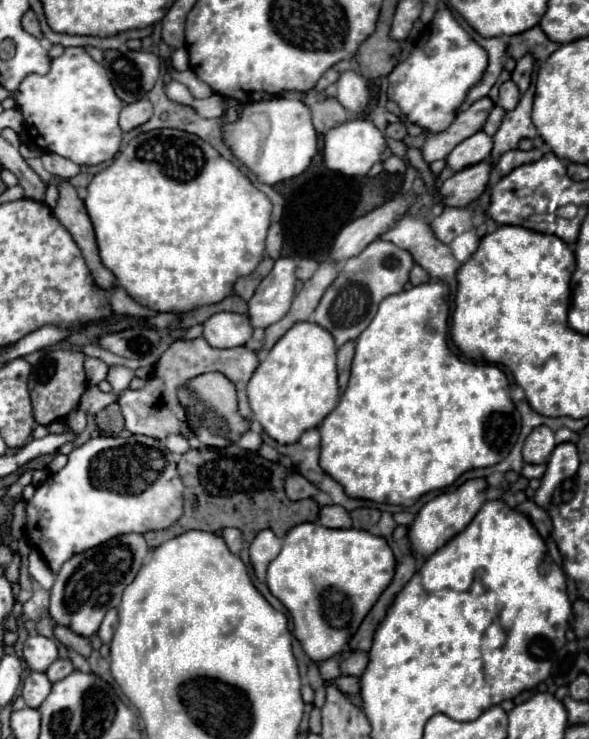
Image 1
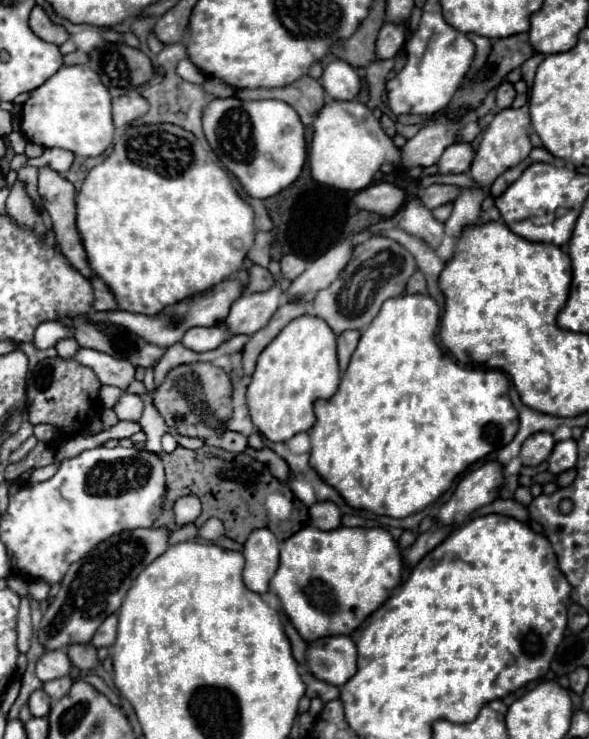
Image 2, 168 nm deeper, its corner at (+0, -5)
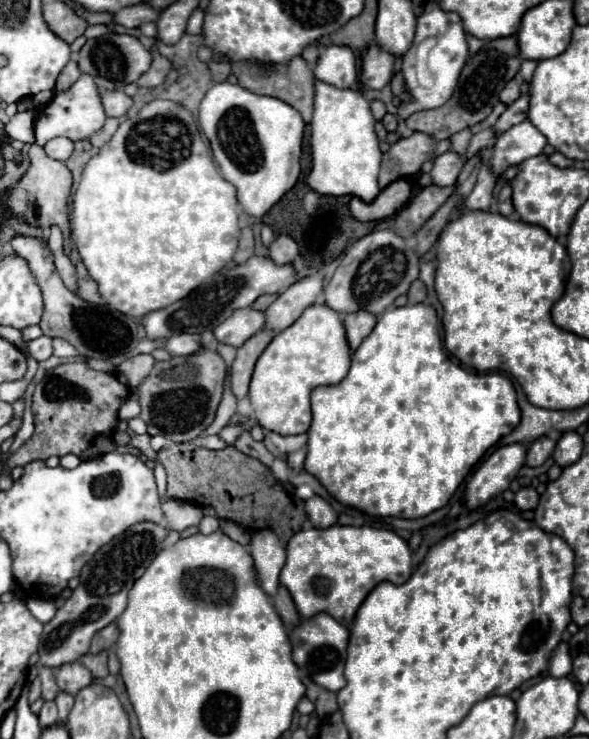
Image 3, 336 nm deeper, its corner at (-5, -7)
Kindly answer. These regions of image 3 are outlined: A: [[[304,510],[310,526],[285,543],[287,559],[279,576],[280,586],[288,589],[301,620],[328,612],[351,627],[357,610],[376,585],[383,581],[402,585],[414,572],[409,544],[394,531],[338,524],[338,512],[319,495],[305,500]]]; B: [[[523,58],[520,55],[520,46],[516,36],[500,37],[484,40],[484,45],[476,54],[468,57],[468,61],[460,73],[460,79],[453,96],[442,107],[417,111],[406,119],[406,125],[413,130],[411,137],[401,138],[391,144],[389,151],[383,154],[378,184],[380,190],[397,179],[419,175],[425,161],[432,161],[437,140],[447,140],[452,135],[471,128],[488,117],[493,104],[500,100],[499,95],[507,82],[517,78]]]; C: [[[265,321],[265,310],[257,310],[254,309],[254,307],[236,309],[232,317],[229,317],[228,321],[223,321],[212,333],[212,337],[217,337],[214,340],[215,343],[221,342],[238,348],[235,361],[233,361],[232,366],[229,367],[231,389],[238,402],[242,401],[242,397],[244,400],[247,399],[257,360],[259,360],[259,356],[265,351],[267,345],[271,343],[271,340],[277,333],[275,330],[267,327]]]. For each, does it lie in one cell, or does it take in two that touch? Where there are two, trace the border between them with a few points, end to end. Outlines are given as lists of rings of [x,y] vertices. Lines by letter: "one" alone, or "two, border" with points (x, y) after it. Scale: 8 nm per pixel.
A: two, border (337, 524), (327, 528), (310, 526)
B: two, border (414, 132), (426, 132), (436, 140)
C: two, border (266, 326), (249, 336), (237, 347)

